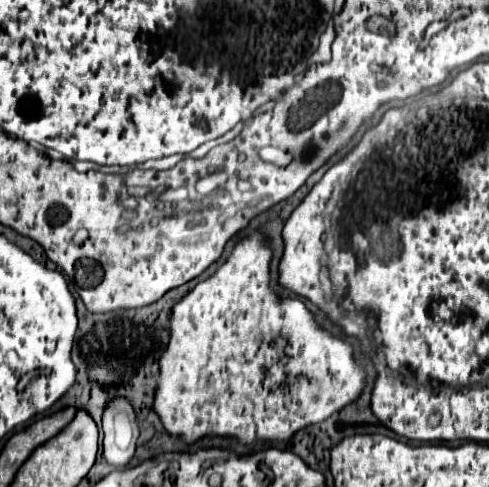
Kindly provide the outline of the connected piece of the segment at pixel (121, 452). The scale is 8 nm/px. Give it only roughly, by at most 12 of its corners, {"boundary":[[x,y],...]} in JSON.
{"boundary":[[113,397],[103,407],[103,453],[125,467],[139,437],[129,399]]}

